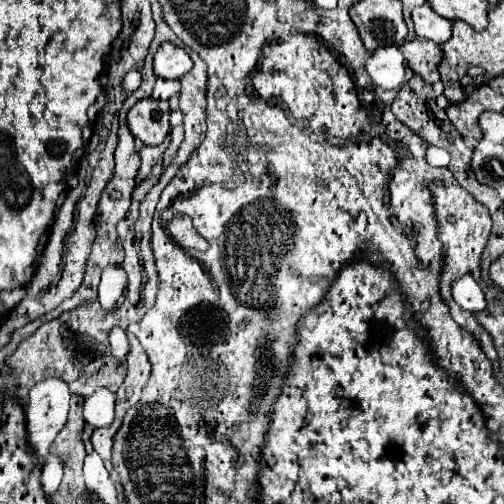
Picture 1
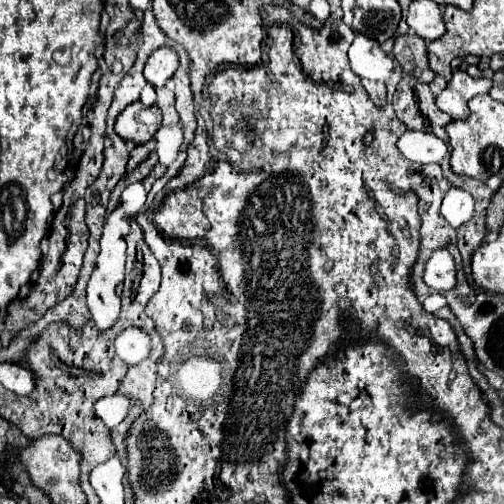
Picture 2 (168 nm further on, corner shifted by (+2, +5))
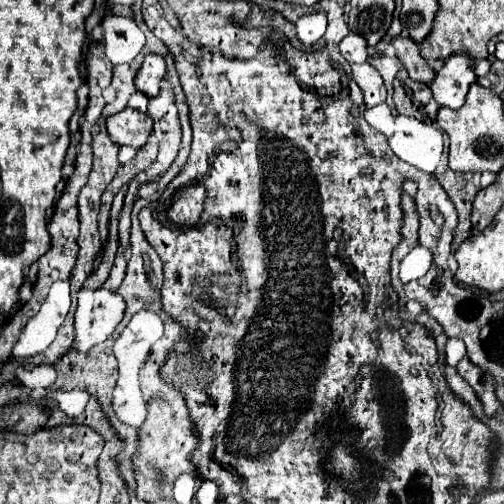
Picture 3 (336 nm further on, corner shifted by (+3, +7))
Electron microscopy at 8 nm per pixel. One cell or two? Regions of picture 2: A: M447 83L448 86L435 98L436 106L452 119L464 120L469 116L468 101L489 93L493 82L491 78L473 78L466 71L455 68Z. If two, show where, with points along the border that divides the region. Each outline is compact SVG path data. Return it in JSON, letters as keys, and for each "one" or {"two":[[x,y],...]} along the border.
{"A":"one"}

